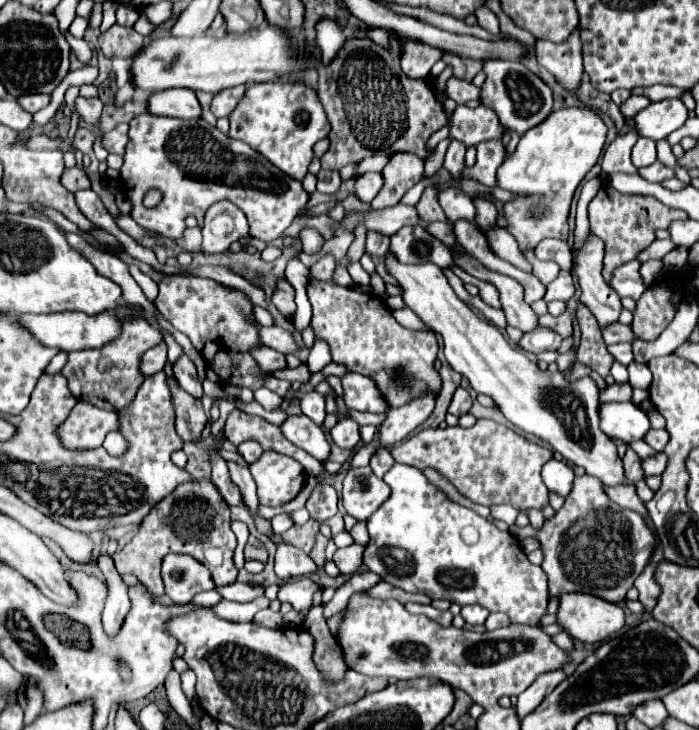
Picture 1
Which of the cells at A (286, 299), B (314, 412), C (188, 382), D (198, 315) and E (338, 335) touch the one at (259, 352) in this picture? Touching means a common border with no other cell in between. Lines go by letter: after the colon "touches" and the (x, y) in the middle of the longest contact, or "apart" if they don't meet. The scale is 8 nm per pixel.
A: apart
B: apart
C: apart
D: touches (255, 359)
E: apart

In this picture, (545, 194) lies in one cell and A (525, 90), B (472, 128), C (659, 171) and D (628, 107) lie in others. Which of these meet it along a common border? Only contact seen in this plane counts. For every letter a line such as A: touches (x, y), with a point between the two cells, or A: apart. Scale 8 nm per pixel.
A: touches (538, 123)
B: apart
C: apart
D: apart

